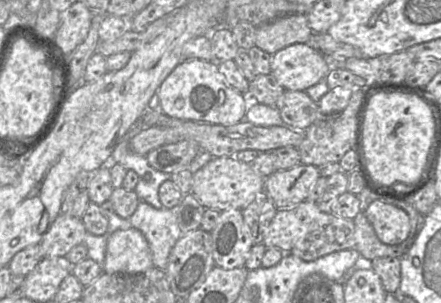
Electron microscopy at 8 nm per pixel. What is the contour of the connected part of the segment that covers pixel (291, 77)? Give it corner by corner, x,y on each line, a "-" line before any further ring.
308,43
289,45
271,57
270,74
285,89
306,91
325,79
330,62

